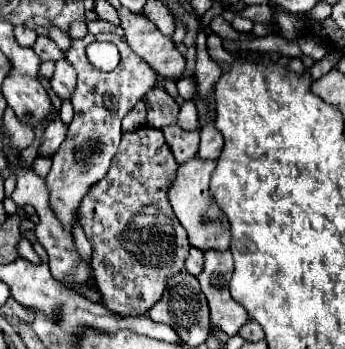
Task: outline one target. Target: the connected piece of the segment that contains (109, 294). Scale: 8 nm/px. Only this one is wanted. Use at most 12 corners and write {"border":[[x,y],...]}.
{"border":[[160,129],[124,133],[80,205],[102,303],[146,315],[190,243]]}

